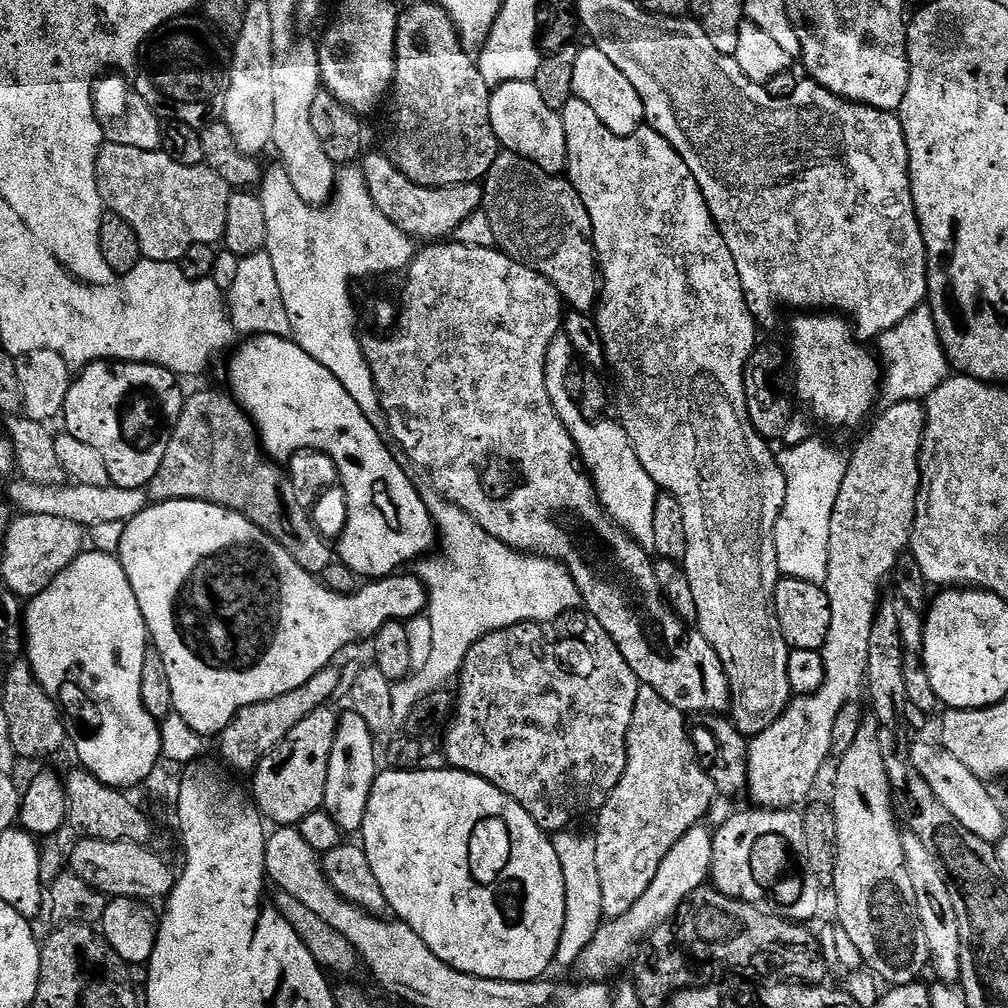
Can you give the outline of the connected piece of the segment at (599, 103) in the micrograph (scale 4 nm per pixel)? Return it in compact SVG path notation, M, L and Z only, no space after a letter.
M594 46L587 47L581 47L576 53L572 83L575 99L586 102L586 106L590 106L594 114L598 114L602 126L606 126L606 130L610 130L615 136L634 134L645 123L644 107L642 98L638 98L638 90L630 86L630 78L626 78L626 74L622 74L622 70L618 70L618 66L614 66L614 62L610 62L610 58L602 54L602 50Z

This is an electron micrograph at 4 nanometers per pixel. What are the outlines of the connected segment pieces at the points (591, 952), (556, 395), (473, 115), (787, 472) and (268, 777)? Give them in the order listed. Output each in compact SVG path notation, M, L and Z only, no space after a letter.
M697 826L682 834L674 846L670 846L670 854L662 858L662 866L658 866L658 874L654 874L654 882L646 886L646 894L630 906L630 910L621 916L605 919L594 938L580 955L578 970L588 982L604 982L609 978L608 972L627 965L634 953L650 933L657 931L669 916L675 916L678 906L694 890L705 887L712 870L712 834L711 827Z
M563 334L552 339L552 345L548 348L548 361L544 367L546 374L546 390L550 394L550 402L554 406L554 410L558 414L558 418L566 426L568 433L574 438L576 450L580 458L580 463L584 466L584 471L592 478L592 485L596 487L596 493L600 499L600 505L604 507L604 511L608 513L615 524L619 524L633 540L638 541L646 550L651 550L654 546L654 506L653 500L658 495L658 489L655 482L650 478L650 474L646 474L646 470L642 466L642 462L638 462L638 454L634 454L634 446L630 442L630 438L626 434L626 430L618 422L612 424L608 418L599 420L586 420L580 412L580 405L570 395L566 394L564 384L560 379L568 372L568 367L574 361L574 353L570 342Z
M439 3L416 4L400 12L396 31L396 69L390 89L392 125L382 152L418 186L440 188L483 181L502 145L494 134L488 110L490 86L482 78L477 61L460 45L460 37L448 13Z
M809 438L798 446L784 448L779 453L780 469L786 480L786 502L780 511L776 523L776 557L781 577L793 576L806 582L823 585L828 577L828 547L830 546L830 514L834 510L834 502L838 498L838 490L842 486L842 478L846 478L849 457L844 456L832 444L824 440Z
M325 706L314 710L314 714L306 714L282 742L270 754L266 754L260 759L260 765L256 767L255 772L251 773L252 788L250 795L260 810L261 816L265 821L271 822L276 826L300 826L307 816L318 813L324 807L326 798L326 774L330 770L330 750L334 746L334 734L336 733L337 713L331 712L331 707Z

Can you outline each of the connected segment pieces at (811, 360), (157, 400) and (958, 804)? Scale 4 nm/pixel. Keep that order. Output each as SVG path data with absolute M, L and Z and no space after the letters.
M800 314L796 321L792 324L792 329L788 332L788 344L792 347L792 360L790 356L790 368L796 371L796 396L795 399L805 404L806 407L812 411L811 419L813 421L821 420L824 424L829 424L832 428L856 428L864 419L867 421L869 419L868 411L872 408L872 403L875 402L876 396L878 400L878 393L882 388L882 368L878 363L877 357L872 356L867 352L865 345L861 341L857 340L853 329L850 327L849 321L845 319L843 315L840 314Z
M96 360L85 366L72 381L62 413L63 431L94 446L94 450L102 454L115 487L147 489L154 474L158 474L158 466L162 466L162 458L166 458L166 446L172 437L172 429L180 421L184 409L186 392L180 389L180 384L174 373L157 364Z
M920 740L916 744L915 741L910 751L914 770L926 778L930 790L938 794L938 802L942 802L942 806L946 806L946 810L950 810L950 814L954 814L954 818L958 818L958 822L970 830L970 834L978 834L978 838L989 842L999 842L1002 839L1006 834L1004 812L1000 809L999 802L992 797L992 792L988 789L991 787L985 781L979 780L969 768L962 766L962 762L958 762L958 758L954 758L954 754L950 754L950 750L946 750L939 742L931 744L928 740Z

